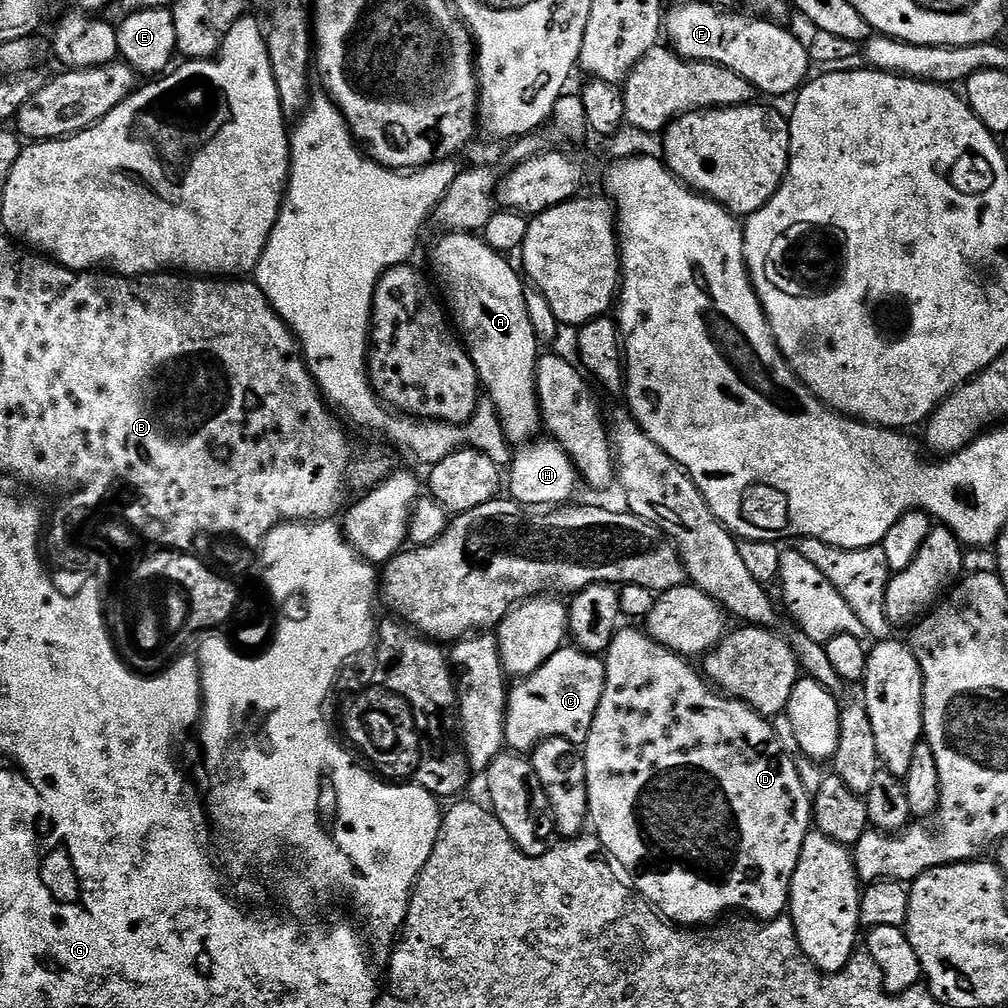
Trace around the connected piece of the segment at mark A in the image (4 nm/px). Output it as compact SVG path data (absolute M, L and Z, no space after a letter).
M450 232L441 237L432 248L431 275L434 280L436 275L438 288L440 283L447 311L468 349L468 357L474 362L487 399L500 416L509 444L523 445L542 428L536 397L538 341L526 314L525 281L517 269L517 273L512 269L508 261L511 259L495 252L479 235Z

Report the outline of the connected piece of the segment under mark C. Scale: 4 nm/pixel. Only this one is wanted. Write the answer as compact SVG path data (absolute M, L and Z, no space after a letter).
M575 646L559 648L537 672L523 677L508 693L508 717L504 734L509 741L543 742L563 738L573 742L588 739L598 702L606 682L604 661L599 655L581 652Z

